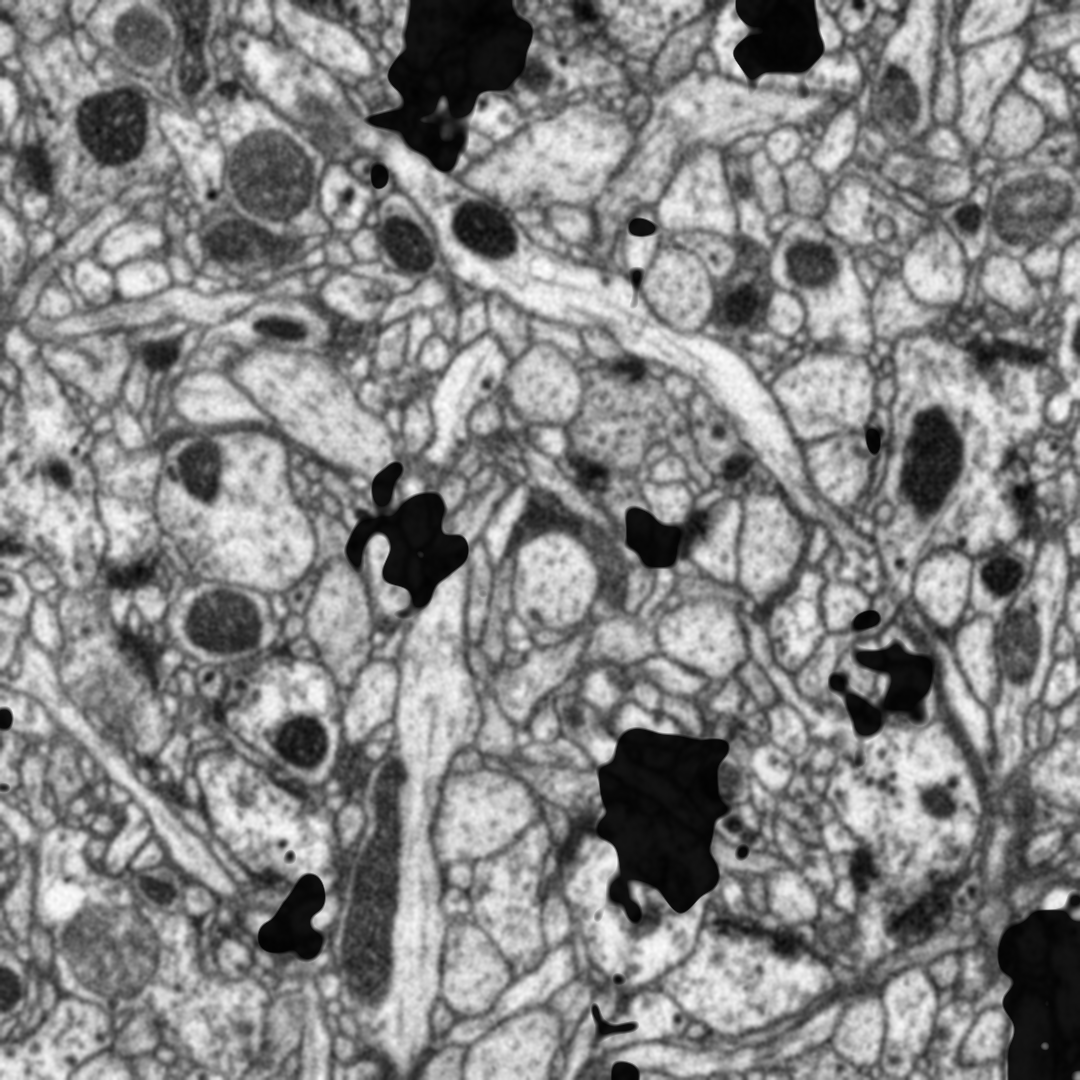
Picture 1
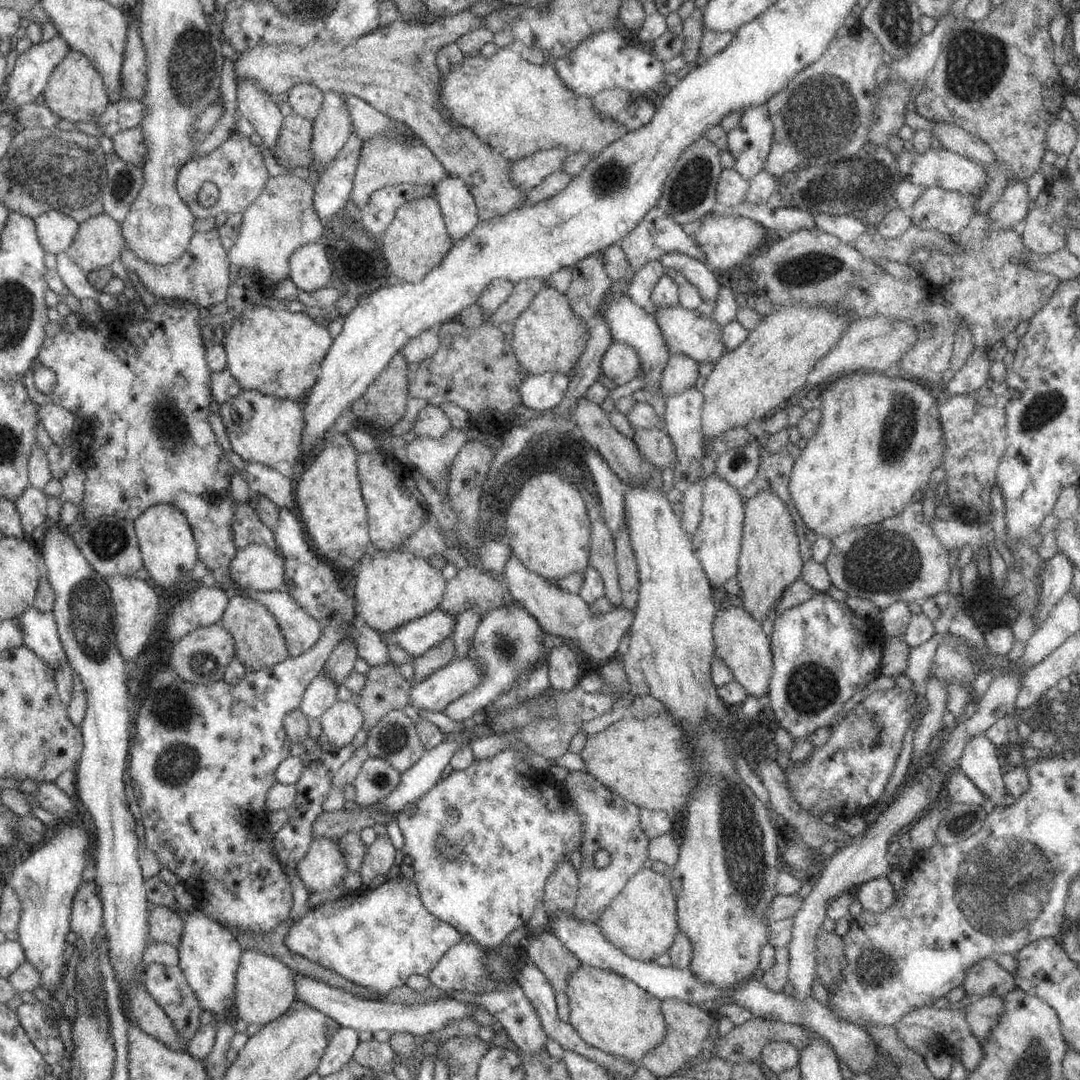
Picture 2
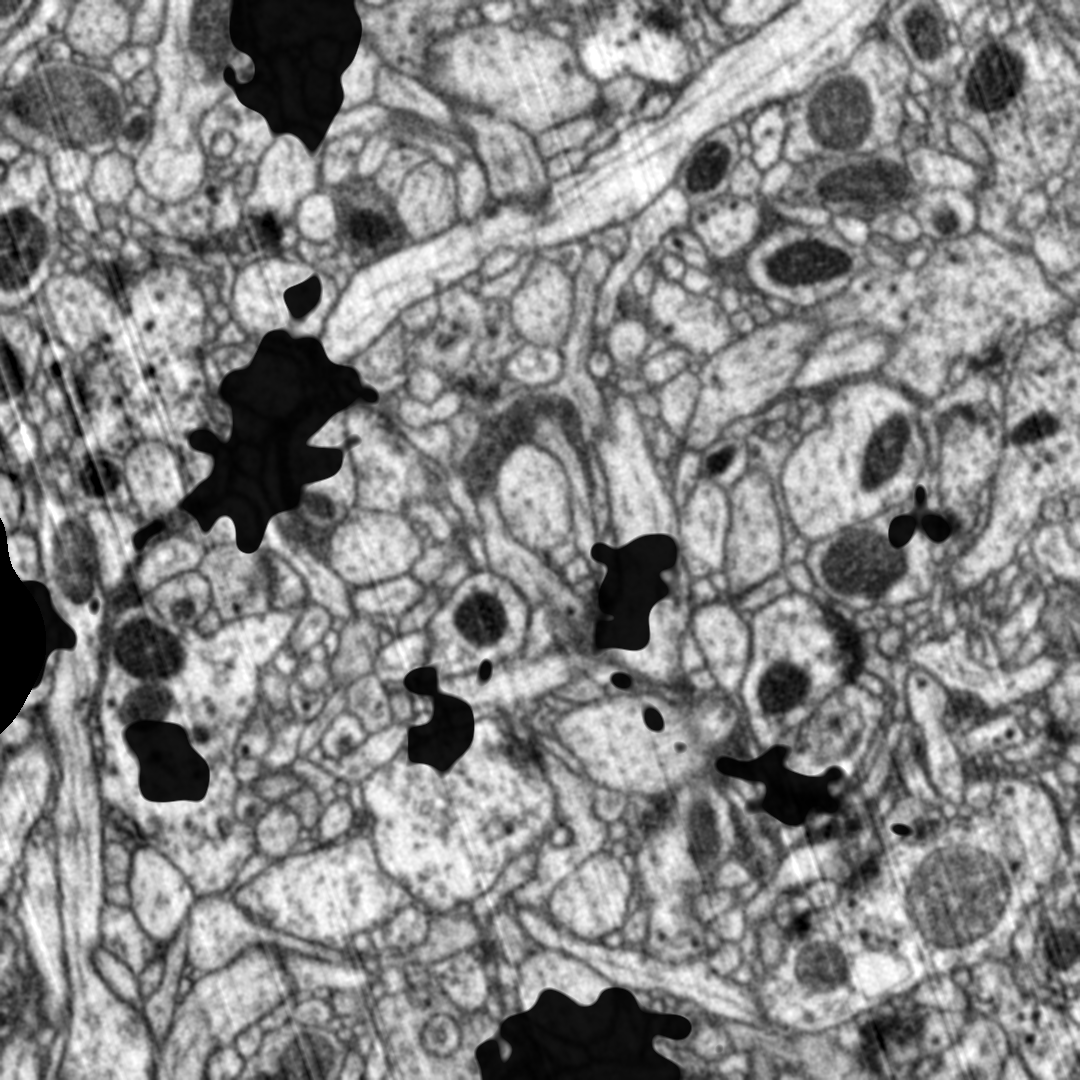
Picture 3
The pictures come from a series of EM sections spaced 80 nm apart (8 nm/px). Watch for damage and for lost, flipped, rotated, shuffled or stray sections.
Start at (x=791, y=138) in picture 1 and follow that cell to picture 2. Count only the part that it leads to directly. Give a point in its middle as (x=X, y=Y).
(x=306, y=100)

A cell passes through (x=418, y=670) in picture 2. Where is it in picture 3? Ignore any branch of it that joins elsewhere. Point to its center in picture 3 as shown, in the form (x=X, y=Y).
(x=416, y=619)

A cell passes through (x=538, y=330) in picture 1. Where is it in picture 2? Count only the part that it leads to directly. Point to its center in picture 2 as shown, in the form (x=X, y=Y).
(x=524, y=291)

